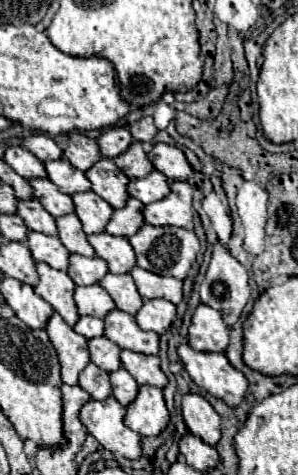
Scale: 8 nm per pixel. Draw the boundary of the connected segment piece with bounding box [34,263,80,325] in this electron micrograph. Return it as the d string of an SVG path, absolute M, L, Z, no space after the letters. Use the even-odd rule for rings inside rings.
M36 263L36 271L38 271L38 285L34 287L34 293L40 295L46 303L52 305L52 309L56 313L60 313L60 317L68 323L74 325L78 321L78 311L72 299L74 293L74 281L68 277L66 271L56 271L48 265Z

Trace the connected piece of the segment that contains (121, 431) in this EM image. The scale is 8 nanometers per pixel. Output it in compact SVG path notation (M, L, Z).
M114 397L104 401L90 399L80 409L80 421L88 433L108 451L126 459L140 457L140 435L124 425L126 407L122 407Z

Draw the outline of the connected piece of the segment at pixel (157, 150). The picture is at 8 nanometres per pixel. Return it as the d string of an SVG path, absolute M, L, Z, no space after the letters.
M156 143L148 153L148 159L154 169L164 173L170 181L186 181L192 175L192 167L188 165L184 153L174 145Z

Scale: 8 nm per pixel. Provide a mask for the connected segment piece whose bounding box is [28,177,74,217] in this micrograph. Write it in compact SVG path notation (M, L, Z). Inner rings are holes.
M28 179L30 185L34 187L34 197L42 203L42 207L52 215L52 217L60 217L66 213L74 211L74 203L70 199L70 195L58 191L58 187L50 181L50 179Z

